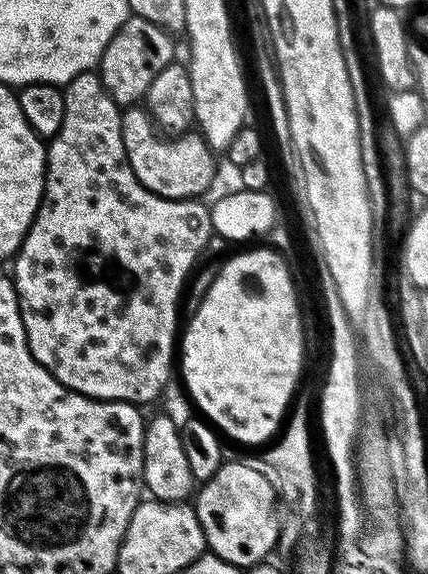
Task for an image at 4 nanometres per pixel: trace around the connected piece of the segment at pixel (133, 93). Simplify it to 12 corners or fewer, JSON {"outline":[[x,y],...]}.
{"outline":[[130,16],[107,44],[101,82],[140,103],[174,61],[170,31]]}

